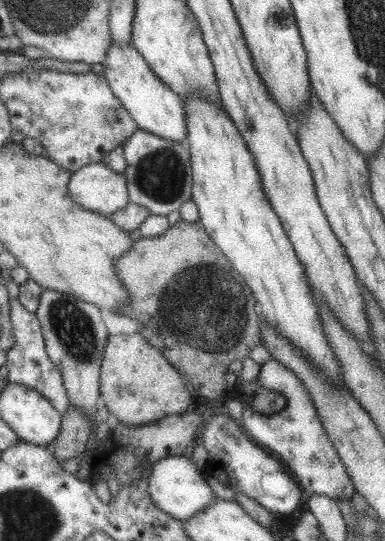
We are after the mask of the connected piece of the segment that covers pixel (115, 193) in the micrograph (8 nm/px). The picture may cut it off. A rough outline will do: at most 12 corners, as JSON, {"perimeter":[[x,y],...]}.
{"perimeter":[[102,162],[72,171],[66,191],[105,216],[129,203],[125,177]]}

